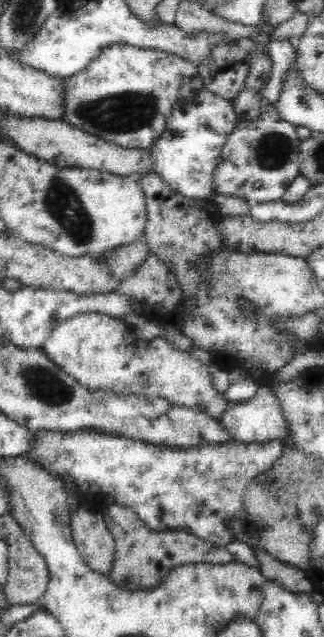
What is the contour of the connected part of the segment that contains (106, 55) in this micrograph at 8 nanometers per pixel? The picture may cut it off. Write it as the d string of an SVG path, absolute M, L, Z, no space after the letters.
M126 43L105 46L84 70L63 80L64 93L68 98L64 101L62 121L107 142L130 149L149 150L158 142L158 137L166 128L166 122L174 106L186 104L186 101L196 98L196 94L205 90L198 67L194 63L166 51L144 49Z

